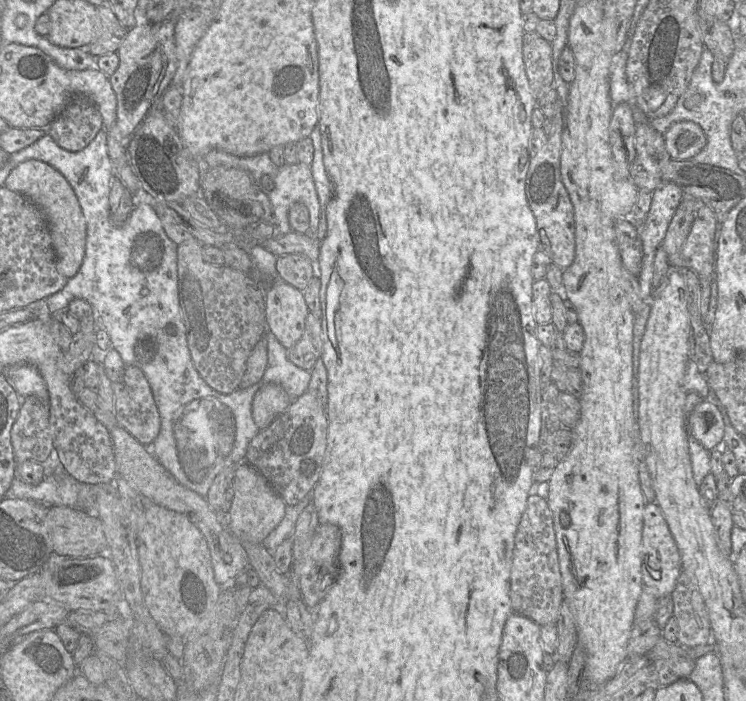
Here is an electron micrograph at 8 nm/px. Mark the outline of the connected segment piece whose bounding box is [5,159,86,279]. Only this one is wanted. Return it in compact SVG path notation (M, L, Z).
M30 159L18 164L5 180L5 186L33 201L42 210L52 239L57 269L67 279L76 275L86 250L86 220L77 196L66 178L53 166Z

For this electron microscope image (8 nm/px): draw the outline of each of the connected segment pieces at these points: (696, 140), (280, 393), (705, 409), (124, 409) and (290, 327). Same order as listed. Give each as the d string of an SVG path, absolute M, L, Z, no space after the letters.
M692 121L672 124L664 134L667 151L672 159L689 160L707 144L702 128Z
M278 384L263 386L254 396L252 416L260 430L268 427L291 404L287 392Z
M708 399L698 403L688 415L694 438L708 451L715 449L724 438L725 424L718 407Z
M126 366L121 379L112 383L114 413L118 426L124 428L144 446L150 446L160 432L160 415L150 385L140 368Z
M276 278L265 288L266 329L286 349L302 337L309 313L303 291Z

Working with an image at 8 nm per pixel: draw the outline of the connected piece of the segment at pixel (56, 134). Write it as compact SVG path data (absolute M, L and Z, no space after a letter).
M74 96L48 127L48 133L63 149L83 150L103 129L97 106L87 97Z

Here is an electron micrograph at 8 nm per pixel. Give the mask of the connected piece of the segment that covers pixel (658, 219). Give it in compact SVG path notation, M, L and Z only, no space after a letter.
M662 182L652 192L652 202L648 215L643 223L639 224L639 235L642 241L642 266L637 276L640 295L644 301L650 301L653 297L652 278L654 273L654 257L656 250L662 246L669 224L684 196L682 189L672 182Z

